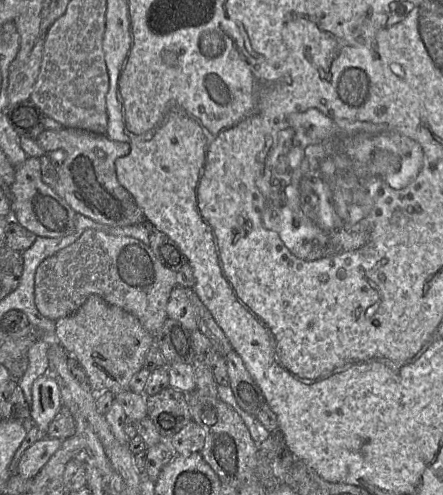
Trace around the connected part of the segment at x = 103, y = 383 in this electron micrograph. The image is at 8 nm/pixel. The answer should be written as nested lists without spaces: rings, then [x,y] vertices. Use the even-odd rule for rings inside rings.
[[[90,295],[76,312],[56,320],[55,334],[64,349],[83,366],[95,394],[110,391],[114,395],[130,389],[131,379],[144,368],[146,353],[153,345],[153,336],[134,315],[107,303],[98,295]]]

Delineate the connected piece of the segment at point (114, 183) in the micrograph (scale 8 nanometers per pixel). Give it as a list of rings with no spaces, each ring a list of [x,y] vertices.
[[[63,127],[60,130],[45,129],[36,140],[45,152],[39,159],[42,181],[53,189],[76,213],[84,215],[100,224],[123,227],[144,224],[146,217],[131,194],[118,182],[115,160],[128,155],[130,145],[112,140],[105,134]]]

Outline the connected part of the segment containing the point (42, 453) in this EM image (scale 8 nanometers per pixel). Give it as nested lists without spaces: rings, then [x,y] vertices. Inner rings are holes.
[[[42,437],[30,446],[20,458],[16,473],[25,479],[32,479],[59,449],[62,440],[52,437]]]

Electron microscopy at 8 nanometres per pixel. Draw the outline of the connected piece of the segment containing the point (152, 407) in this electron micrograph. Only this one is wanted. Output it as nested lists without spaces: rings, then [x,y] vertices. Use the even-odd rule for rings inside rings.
[[[170,386],[155,395],[146,396],[146,407],[148,417],[165,441],[192,421],[188,393]]]

